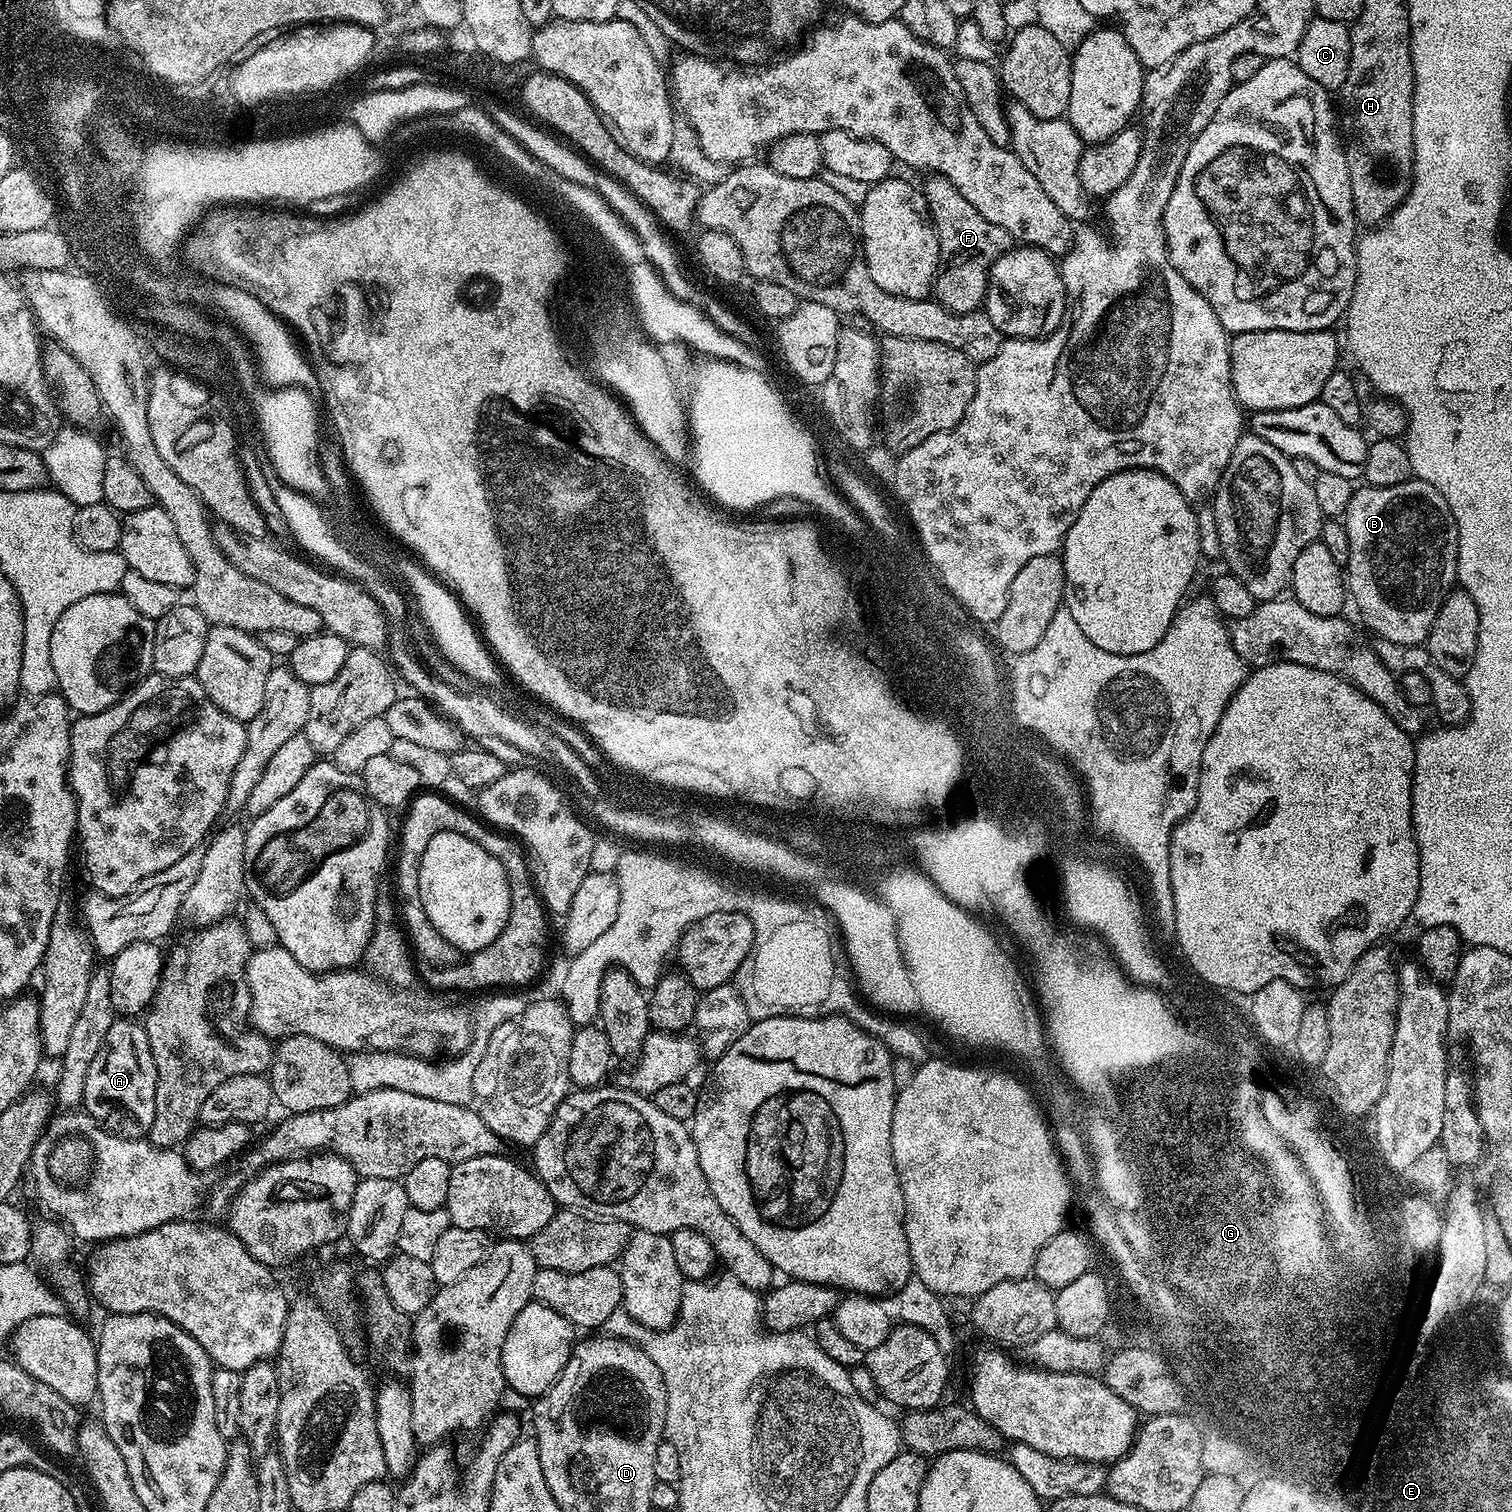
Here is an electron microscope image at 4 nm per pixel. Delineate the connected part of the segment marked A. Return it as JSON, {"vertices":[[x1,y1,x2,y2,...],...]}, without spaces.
{"vertices":[[118,1018,106,1030,106,1038,90,1062,84,1087,83,1111,103,1122,117,1136,131,1140,147,1137,154,1122,156,1067,150,1050,150,1038,143,1023,132,1018]]}

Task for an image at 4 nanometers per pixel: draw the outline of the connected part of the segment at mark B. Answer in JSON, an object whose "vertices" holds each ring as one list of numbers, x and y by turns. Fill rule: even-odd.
{"vertices":[[1415,478,1402,482,1398,486,1382,486,1373,488,1371,486,1360,486,1353,491,1349,505,1342,517,1342,522,1346,526,1346,534,1350,538,1350,558,1346,565,1346,588,1356,599,1356,608,1360,611,1362,619,1368,623,1368,628,1381,640,1398,642,1399,644,1419,644,1423,645,1428,639,1434,618,1442,606,1442,602,1448,597,1448,593,1453,591,1457,583,1456,578,1456,523,1450,514,1450,506,1446,506,1446,498,1438,494,1434,486,1430,486,1425,480]]}

